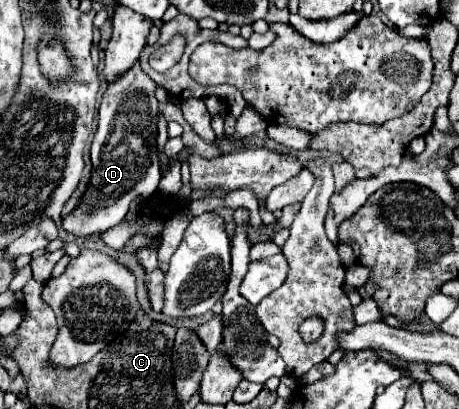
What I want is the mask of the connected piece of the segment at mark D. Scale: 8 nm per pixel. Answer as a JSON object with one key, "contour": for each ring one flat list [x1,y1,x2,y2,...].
{"contour":[[136,63,128,75,116,79,116,83,112,83,112,87,108,87,102,95,96,117,96,133,90,145,90,181,76,209,62,217,64,231,76,237,104,233,126,217,134,199,146,199,158,189,162,173,156,151,158,101,154,97,154,87,156,83,146,79,144,71]]}

